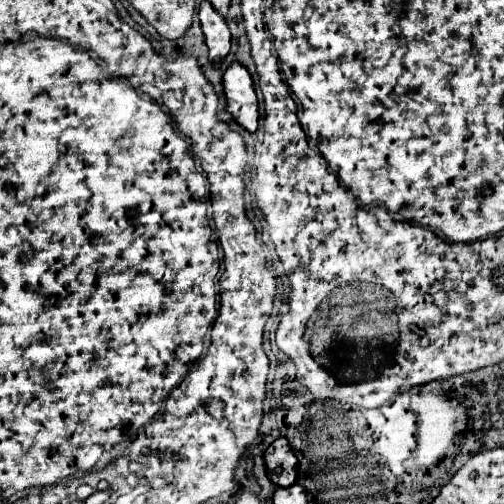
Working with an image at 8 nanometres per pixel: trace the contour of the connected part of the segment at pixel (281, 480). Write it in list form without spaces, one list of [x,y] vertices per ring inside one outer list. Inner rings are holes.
[[[285,437],[275,439],[267,451],[265,451],[265,467],[267,467],[267,477],[275,481],[281,487],[289,487],[295,483],[295,457],[291,453],[291,447]],[[281,467],[281,475],[275,475],[273,469]]]

